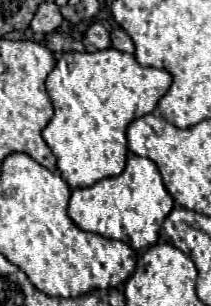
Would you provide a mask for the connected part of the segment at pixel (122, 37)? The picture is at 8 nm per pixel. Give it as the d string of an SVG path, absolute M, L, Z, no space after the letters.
M114 29L110 33L110 39L112 39L114 49L124 51L124 53L134 53L134 43L132 43L132 39L128 37L128 33L124 29Z

